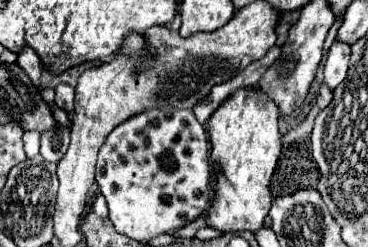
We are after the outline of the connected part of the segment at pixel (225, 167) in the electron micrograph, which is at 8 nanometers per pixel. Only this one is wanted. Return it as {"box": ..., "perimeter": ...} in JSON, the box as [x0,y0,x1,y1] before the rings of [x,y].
{"box":[206,87,282,231],"perimeter":[[[240,87],[226,99],[226,103],[220,103],[220,107],[214,111],[214,115],[208,121],[208,133],[212,143],[212,161],[220,169],[214,181],[214,201],[210,211],[206,213],[206,221],[210,227],[220,231],[258,231],[270,211],[272,195],[270,195],[270,177],[274,173],[274,167],[278,163],[280,151],[282,151],[282,133],[278,129],[280,111],[278,105],[264,93],[258,91],[258,87]]]}

